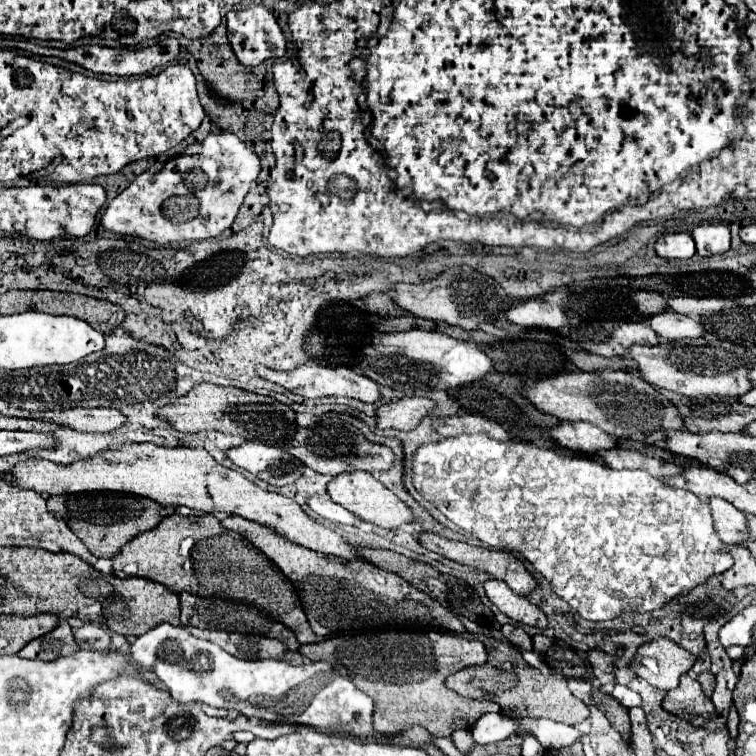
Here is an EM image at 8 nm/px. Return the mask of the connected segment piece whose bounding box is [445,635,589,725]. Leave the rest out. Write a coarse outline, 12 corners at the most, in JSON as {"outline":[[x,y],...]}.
{"outline":[[473,635],[489,661],[449,675],[463,697],[511,719],[577,725],[589,707],[561,675],[527,665],[507,641]]}

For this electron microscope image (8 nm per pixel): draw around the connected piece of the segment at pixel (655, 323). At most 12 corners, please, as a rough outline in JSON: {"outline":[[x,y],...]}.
{"outline":[[681,313],[653,315],[649,327],[675,341],[703,337],[705,327]]}

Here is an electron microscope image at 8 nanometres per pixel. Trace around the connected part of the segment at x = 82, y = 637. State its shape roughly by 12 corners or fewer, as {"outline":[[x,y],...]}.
{"outline":[[99,623],[73,631],[81,649],[109,649],[111,637]]}

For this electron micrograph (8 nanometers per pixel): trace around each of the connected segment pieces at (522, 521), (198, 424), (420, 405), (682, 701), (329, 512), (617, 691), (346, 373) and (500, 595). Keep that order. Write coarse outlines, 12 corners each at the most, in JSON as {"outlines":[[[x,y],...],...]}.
{"outlines":[[[459,435],[413,485],[583,619],[733,567],[649,475]],[[195,385],[159,415],[183,433],[217,429],[283,449],[291,405]],[[403,397],[377,409],[377,427],[413,431],[435,405]],[[689,675],[667,693],[663,709],[703,729],[717,715]],[[311,499],[309,507],[331,523],[365,525],[331,499]],[[615,685],[611,697],[627,709],[641,705],[641,697],[629,687]],[[309,361],[295,371],[257,369],[305,399],[381,399],[381,385],[349,367]],[[489,579],[489,601],[517,623],[545,629],[545,613],[515,595],[503,581]]]}

